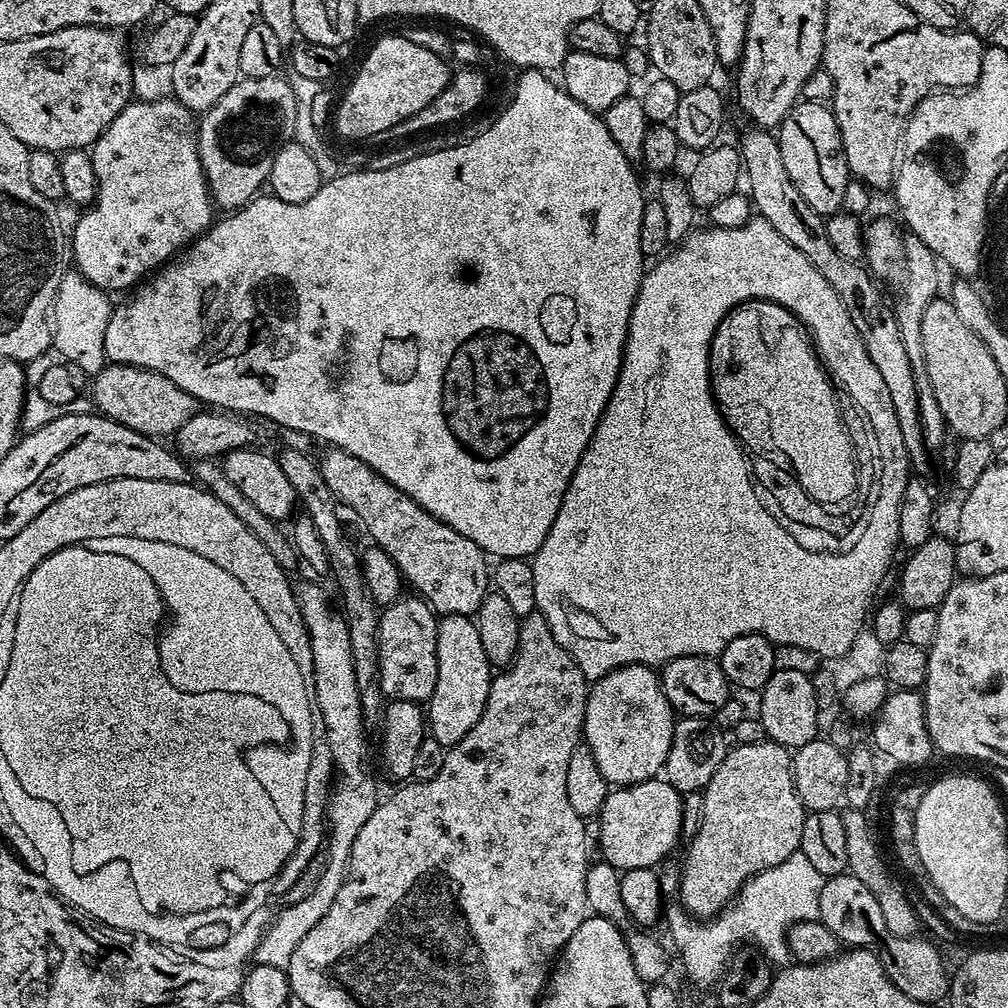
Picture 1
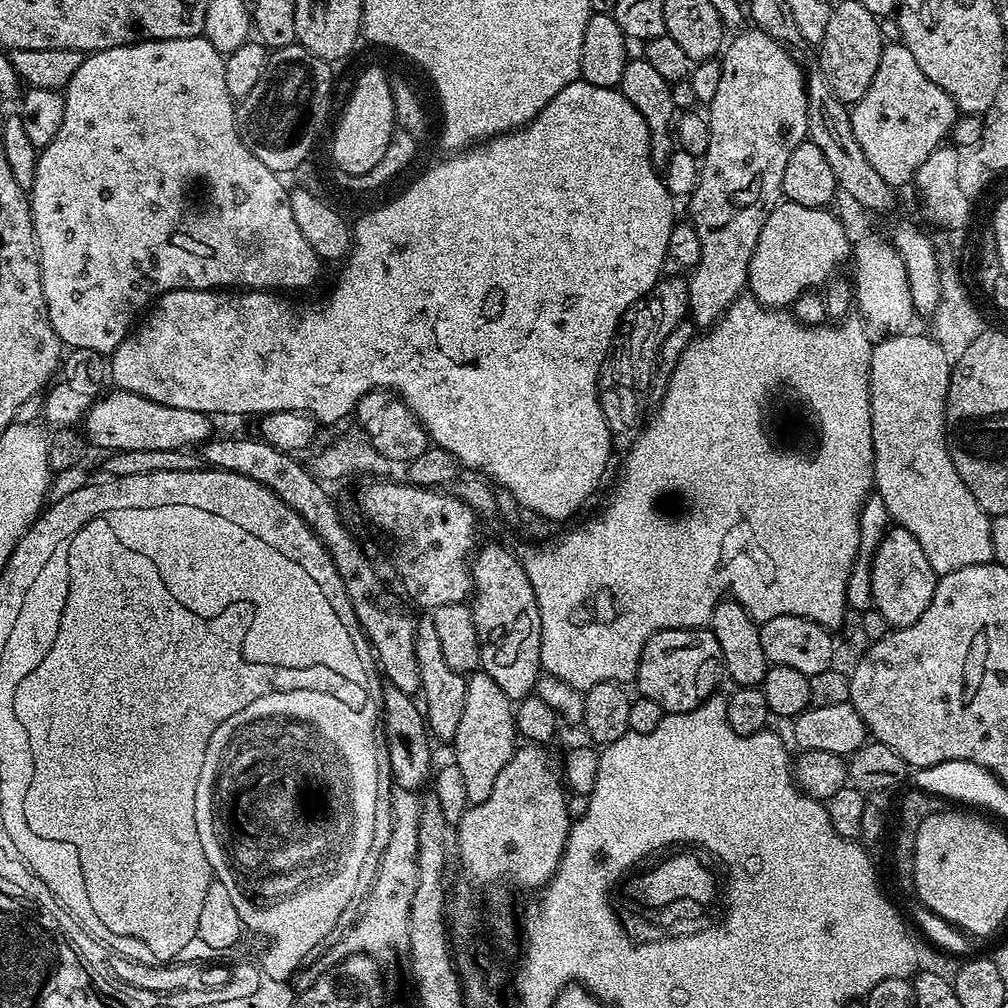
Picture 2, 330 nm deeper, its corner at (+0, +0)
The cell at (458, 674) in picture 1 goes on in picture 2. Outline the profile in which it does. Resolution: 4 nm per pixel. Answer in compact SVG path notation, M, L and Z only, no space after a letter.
M482 670L471 673L467 681L466 706L462 710L462 719L458 722L454 741L454 762L458 770L462 770L466 782L466 798L469 805L473 805L490 798L490 790L494 790L494 782L497 781L498 774L502 774L502 766L510 762L512 753L518 747L518 733L514 701L502 694L502 686L498 686L498 682L494 682L494 678Z

